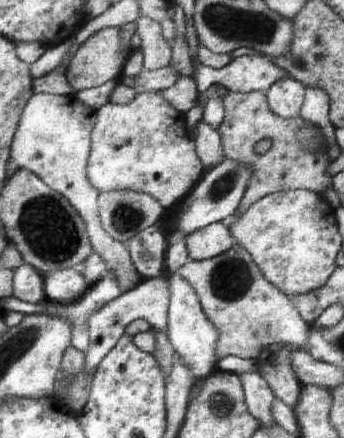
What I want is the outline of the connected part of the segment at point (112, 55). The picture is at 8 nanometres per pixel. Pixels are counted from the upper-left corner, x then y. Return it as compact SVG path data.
M102 27L98 32L92 33L90 38L86 38L80 44L80 48L76 48L74 56L72 56L66 71L64 72L68 86L74 89L74 92L80 90L98 87L112 79L119 79L124 72L124 64L127 57L131 53L131 48L126 51L124 42L122 42L121 28Z

